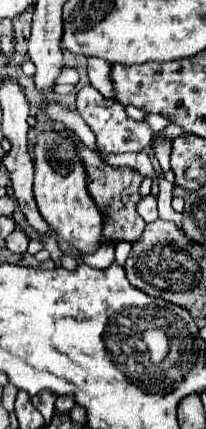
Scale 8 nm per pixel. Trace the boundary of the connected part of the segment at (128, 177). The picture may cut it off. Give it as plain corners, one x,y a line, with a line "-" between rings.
79,146
79,154
81,154
85,170
87,170
87,182
89,182
87,186
89,186
89,192
93,196
95,204
99,206
99,210
109,210
109,218
105,222
103,236
113,238
113,240
137,242
137,238
141,238
143,228
145,228
143,218
137,214
137,204
141,200
139,186
143,182
143,176
139,172
135,172
133,168
127,168
127,166
109,166
109,164
105,164
87,146

